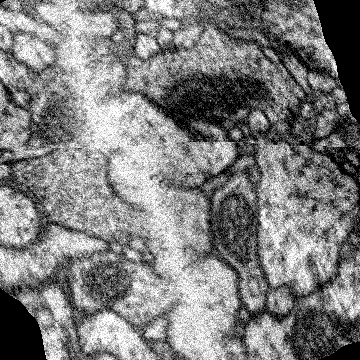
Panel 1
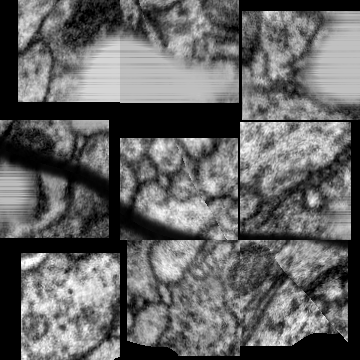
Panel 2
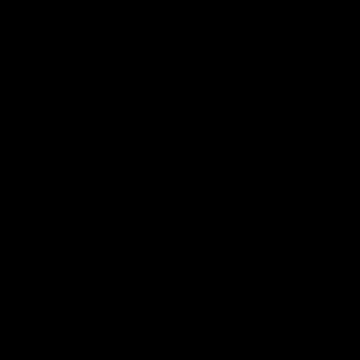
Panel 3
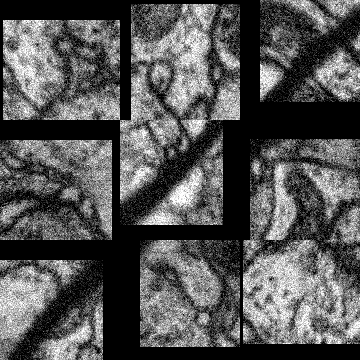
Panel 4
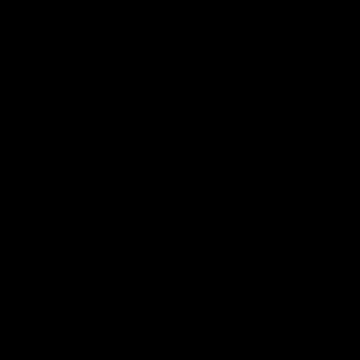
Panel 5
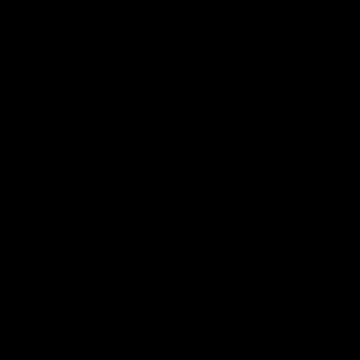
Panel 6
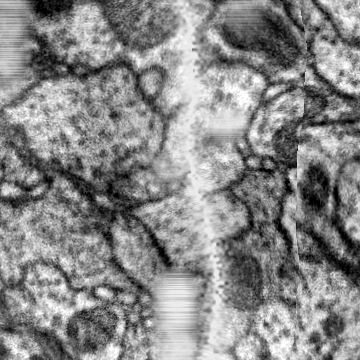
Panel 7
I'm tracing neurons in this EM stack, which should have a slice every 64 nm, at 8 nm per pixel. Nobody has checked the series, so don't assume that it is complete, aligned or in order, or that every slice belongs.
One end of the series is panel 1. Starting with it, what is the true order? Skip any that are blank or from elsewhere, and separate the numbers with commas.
1, 7, 2, 4

